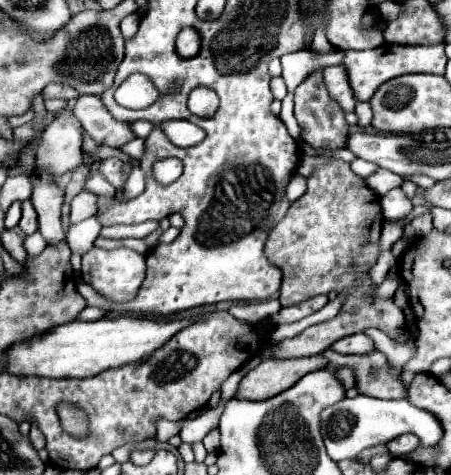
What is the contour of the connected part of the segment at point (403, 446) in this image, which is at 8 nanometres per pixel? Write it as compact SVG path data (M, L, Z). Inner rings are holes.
M404 433L404 435L388 441L386 447L388 447L388 453L390 453L392 457L402 457L402 455L412 453L412 451L418 447L418 441L416 441L416 435Z

